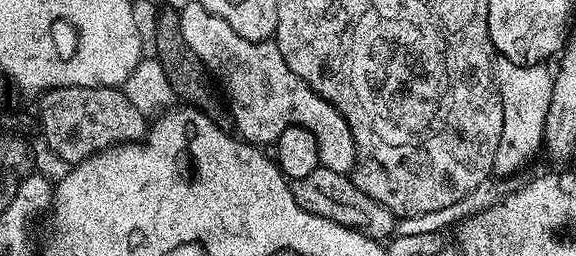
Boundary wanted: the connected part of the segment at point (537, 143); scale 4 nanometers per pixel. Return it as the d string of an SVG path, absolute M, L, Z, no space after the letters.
M513 59L495 60L496 88L502 97L502 138L498 140L498 153L494 157L494 171L498 176L512 175L527 159L532 159L544 143L546 113L552 96L551 70L542 63L518 65Z

